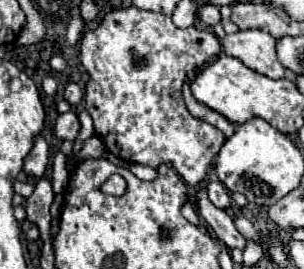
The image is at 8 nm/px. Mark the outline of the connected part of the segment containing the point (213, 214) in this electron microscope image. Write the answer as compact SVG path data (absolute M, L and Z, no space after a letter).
M200 191L196 195L196 207L198 207L198 213L204 217L204 221L212 227L212 231L218 235L220 241L224 241L230 249L240 249L244 251L246 247L246 239L238 233L238 229L234 227L234 221L232 217L224 211L224 209L218 209L214 207L208 197L206 197L206 191Z

